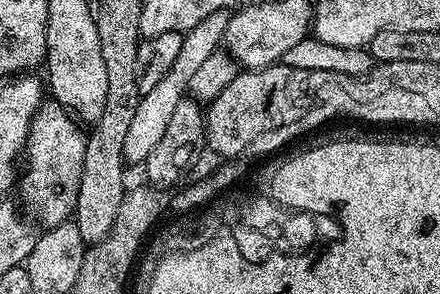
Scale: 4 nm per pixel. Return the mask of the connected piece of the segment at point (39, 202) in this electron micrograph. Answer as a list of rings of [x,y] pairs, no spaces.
[[[53,100],[45,101],[32,121],[26,147],[28,167],[25,170],[23,167],[22,170],[24,180],[20,194],[24,200],[23,209],[41,227],[57,226],[69,221],[76,213],[78,188],[88,143],[85,131],[80,131],[80,128],[81,123]]]

